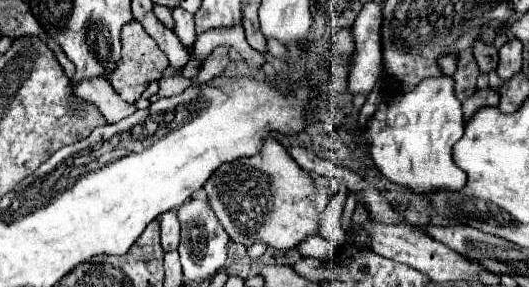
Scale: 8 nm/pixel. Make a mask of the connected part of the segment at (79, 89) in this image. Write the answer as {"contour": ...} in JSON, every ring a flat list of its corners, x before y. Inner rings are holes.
{"contour":[[95,77,95,79,83,79,75,85,75,95,91,101,99,107,99,111,105,115,107,123,117,123,137,111,133,103,125,103,109,85,107,79]]}

